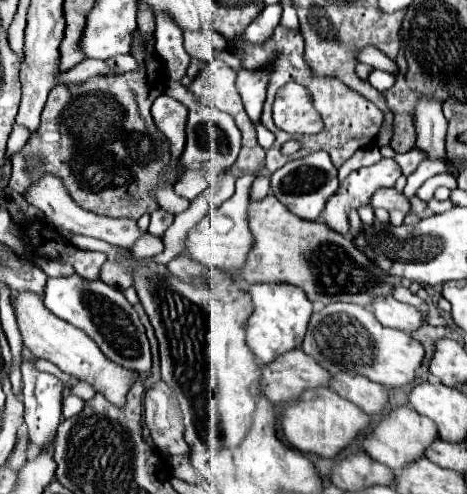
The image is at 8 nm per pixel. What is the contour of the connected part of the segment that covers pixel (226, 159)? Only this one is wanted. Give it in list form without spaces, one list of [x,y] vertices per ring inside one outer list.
[[[170,81],[166,95],[178,99],[182,105],[188,109],[188,121],[186,121],[186,147],[180,159],[182,165],[182,175],[174,183],[174,191],[186,199],[196,199],[204,189],[214,185],[218,177],[236,163],[238,153],[240,153],[240,131],[234,123],[234,119],[218,109],[210,109],[180,83],[180,81]]]

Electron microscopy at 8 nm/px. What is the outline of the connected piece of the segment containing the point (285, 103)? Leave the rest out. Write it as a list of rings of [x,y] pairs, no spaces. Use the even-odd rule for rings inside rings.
[[[288,83],[276,93],[274,123],[290,135],[314,135],[320,131],[322,119],[310,105],[306,89],[298,83]]]

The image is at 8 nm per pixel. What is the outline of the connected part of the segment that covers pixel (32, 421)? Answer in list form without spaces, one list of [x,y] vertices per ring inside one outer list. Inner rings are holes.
[[[28,349],[22,351],[20,371],[22,371],[22,383],[24,383],[22,397],[24,397],[24,407],[26,407],[24,421],[26,421],[26,429],[28,429],[28,439],[36,451],[44,451],[52,443],[54,433],[62,419],[62,383],[54,375],[38,371],[34,367],[34,357],[28,353]]]

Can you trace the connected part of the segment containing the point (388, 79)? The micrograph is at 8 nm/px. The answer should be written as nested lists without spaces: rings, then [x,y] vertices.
[[[372,69],[370,71],[370,77],[368,77],[370,85],[378,91],[386,91],[394,85],[394,75],[388,73],[388,71],[382,71],[382,69]]]

